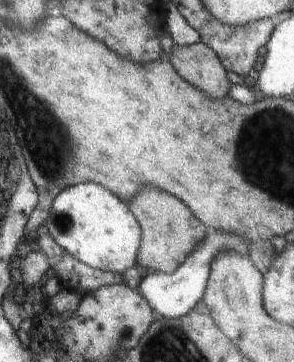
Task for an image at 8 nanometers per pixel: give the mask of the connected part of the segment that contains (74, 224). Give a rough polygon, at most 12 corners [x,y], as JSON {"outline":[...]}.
{"outline":[[108,189],[59,193],[45,219],[72,257],[123,278],[141,227]]}

